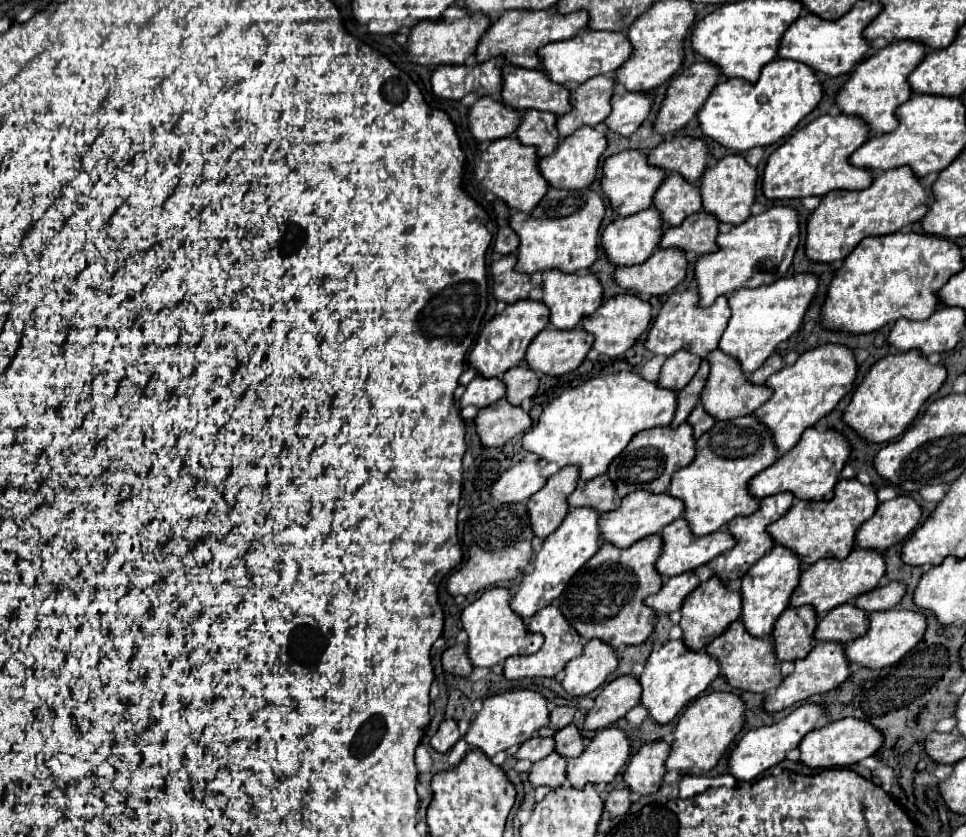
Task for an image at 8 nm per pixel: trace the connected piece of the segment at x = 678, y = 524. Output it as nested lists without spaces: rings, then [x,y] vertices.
[[[678,518],[672,524],[668,524],[662,530],[662,540],[664,540],[664,548],[662,548],[662,556],[656,562],[656,570],[666,578],[678,576],[682,572],[696,570],[698,566],[708,564],[718,554],[722,554],[724,550],[730,550],[734,546],[734,538],[732,538],[732,534],[728,530],[724,530],[724,532],[720,530],[720,532],[714,532],[714,534],[706,534],[702,538],[694,538],[694,534],[690,534],[690,526],[688,526],[688,522],[684,518]]]

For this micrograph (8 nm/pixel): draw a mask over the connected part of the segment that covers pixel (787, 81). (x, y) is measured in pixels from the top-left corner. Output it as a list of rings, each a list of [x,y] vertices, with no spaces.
[[[776,58],[762,68],[762,74],[754,86],[750,86],[750,82],[742,82],[740,78],[722,80],[712,90],[704,108],[698,112],[698,122],[700,122],[700,128],[706,136],[714,138],[716,142],[720,142],[726,148],[744,152],[744,150],[750,150],[754,146],[774,144],[774,142],[782,140],[784,136],[788,136],[798,126],[798,122],[818,106],[820,100],[822,100],[822,84],[820,84],[816,70],[810,70],[806,64],[800,64],[794,60]]]

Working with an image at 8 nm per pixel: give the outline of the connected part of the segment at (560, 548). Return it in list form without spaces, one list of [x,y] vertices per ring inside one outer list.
[[[572,508],[560,528],[552,532],[546,540],[542,550],[534,558],[534,572],[526,574],[522,580],[520,590],[512,596],[512,610],[520,614],[522,618],[534,616],[540,608],[552,604],[556,598],[560,598],[562,590],[566,588],[566,582],[600,550],[602,546],[602,534],[598,530],[598,518],[600,512],[594,508]]]

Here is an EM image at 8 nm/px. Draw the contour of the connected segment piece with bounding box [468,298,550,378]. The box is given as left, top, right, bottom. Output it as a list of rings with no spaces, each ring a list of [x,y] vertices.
[[[518,300],[516,304],[508,304],[506,310],[498,316],[494,316],[486,326],[484,330],[480,332],[478,336],[478,342],[474,346],[474,350],[470,352],[470,366],[476,368],[482,376],[486,378],[494,378],[494,376],[502,376],[506,370],[518,366],[524,356],[526,356],[526,350],[530,346],[530,342],[536,338],[536,334],[540,334],[546,326],[550,324],[550,318],[548,318],[548,310],[546,306],[542,306],[542,302],[536,302],[536,300]]]

